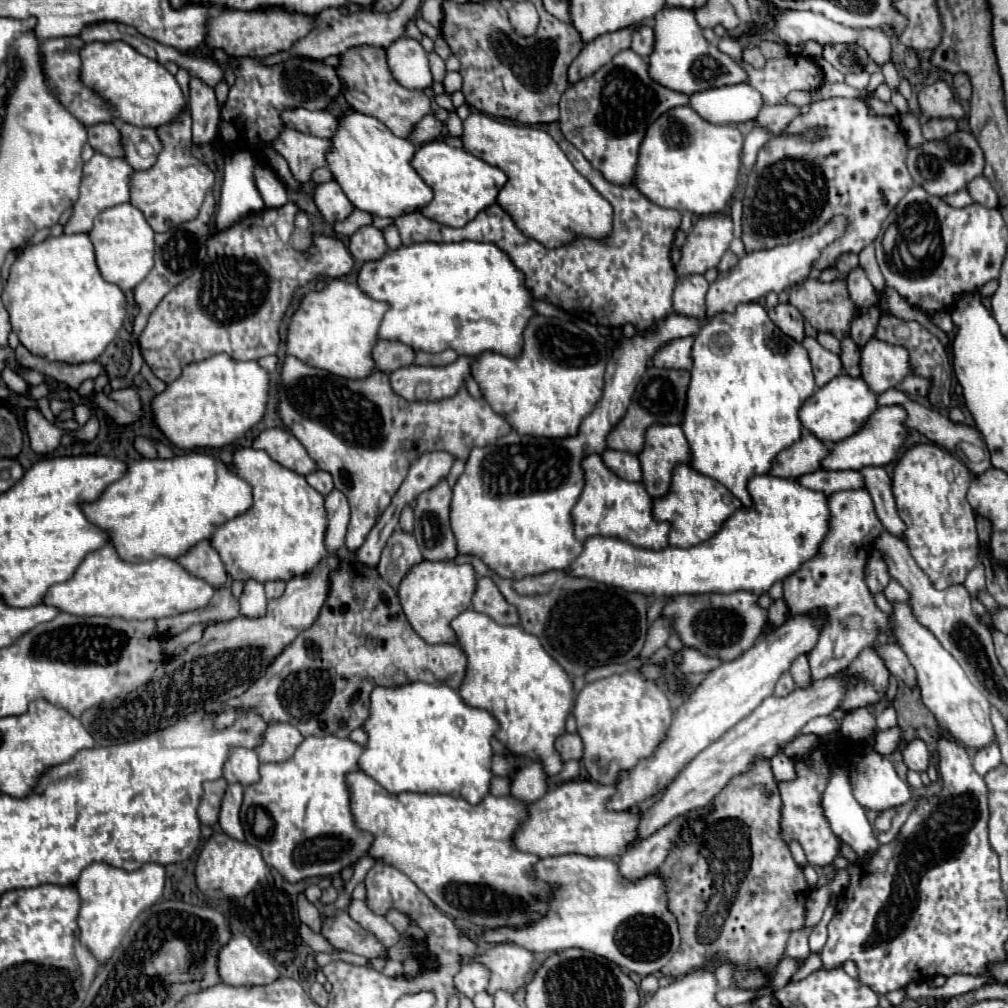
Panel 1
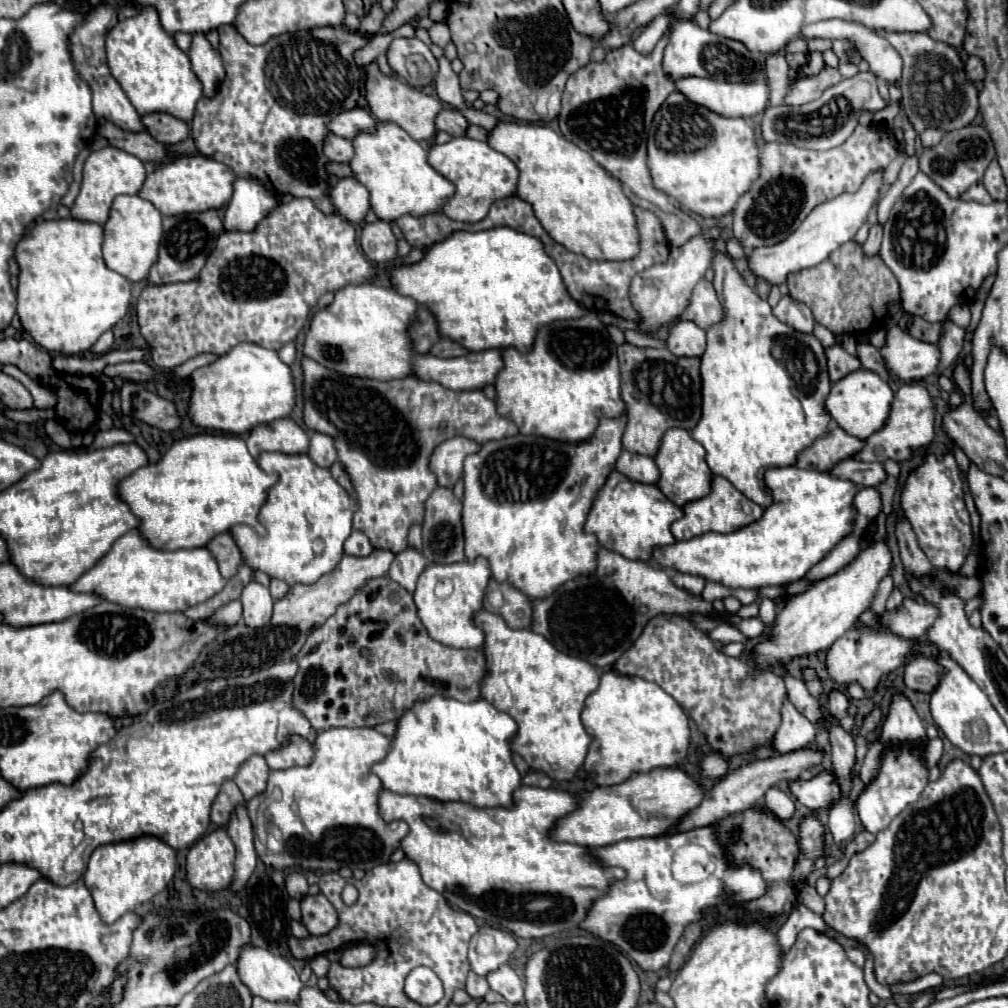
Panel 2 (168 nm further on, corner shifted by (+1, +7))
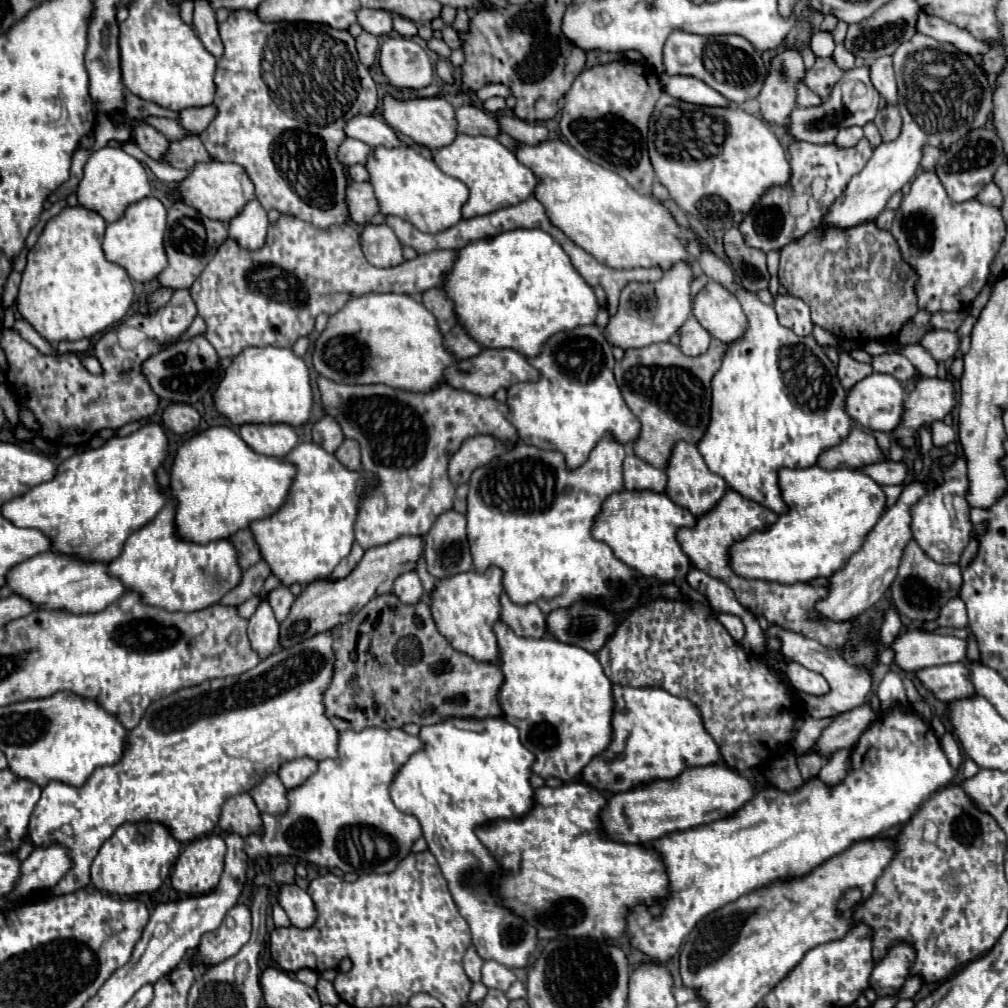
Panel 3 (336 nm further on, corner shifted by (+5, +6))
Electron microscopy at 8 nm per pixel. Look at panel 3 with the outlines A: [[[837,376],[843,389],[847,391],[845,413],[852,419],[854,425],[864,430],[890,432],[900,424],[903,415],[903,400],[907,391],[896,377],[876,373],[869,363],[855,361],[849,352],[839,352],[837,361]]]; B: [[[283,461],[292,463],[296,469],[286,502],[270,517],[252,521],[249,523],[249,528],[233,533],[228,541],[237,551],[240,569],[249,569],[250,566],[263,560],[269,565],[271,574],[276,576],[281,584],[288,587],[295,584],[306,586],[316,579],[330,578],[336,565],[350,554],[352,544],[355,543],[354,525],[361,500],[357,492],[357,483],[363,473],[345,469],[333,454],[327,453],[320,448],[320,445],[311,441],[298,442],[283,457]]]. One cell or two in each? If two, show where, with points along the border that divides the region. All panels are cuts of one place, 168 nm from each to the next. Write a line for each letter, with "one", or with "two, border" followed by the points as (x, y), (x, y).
A: two, border (875, 372), (864, 376), (847, 392)
B: two, border (249, 528), (255, 544), (262, 559)

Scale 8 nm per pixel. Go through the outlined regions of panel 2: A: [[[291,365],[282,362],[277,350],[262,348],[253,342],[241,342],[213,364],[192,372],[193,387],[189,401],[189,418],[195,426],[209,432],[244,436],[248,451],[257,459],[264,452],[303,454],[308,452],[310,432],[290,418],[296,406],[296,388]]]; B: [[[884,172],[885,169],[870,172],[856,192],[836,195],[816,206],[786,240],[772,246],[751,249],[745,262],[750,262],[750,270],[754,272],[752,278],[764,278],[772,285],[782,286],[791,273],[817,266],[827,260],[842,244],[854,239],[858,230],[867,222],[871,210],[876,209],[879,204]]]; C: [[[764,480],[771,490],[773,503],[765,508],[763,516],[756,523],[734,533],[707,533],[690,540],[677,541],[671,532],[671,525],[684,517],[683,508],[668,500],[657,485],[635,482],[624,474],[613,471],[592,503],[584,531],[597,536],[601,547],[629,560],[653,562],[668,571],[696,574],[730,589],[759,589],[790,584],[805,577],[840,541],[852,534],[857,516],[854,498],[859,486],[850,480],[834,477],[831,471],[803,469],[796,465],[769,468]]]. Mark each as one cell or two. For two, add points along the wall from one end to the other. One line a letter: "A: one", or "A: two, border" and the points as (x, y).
A: two, border (289, 417), (260, 423), (244, 436)
B: one
C: two, border (677, 541), (659, 548), (657, 547), (652, 552), (652, 561)

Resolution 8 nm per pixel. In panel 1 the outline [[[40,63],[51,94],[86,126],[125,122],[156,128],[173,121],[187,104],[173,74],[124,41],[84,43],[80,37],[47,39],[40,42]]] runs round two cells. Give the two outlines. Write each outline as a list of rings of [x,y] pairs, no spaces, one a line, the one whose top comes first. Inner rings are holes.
[[[58,37],[40,42],[40,63],[47,87],[57,101],[84,125],[112,122],[112,110],[104,103],[104,99],[100,99],[96,92],[81,84],[79,50],[83,44],[80,37]]]
[[[124,41],[84,43],[79,56],[81,84],[104,99],[112,110],[113,124],[125,122],[141,128],[160,127],[173,121],[187,104],[173,74]]]

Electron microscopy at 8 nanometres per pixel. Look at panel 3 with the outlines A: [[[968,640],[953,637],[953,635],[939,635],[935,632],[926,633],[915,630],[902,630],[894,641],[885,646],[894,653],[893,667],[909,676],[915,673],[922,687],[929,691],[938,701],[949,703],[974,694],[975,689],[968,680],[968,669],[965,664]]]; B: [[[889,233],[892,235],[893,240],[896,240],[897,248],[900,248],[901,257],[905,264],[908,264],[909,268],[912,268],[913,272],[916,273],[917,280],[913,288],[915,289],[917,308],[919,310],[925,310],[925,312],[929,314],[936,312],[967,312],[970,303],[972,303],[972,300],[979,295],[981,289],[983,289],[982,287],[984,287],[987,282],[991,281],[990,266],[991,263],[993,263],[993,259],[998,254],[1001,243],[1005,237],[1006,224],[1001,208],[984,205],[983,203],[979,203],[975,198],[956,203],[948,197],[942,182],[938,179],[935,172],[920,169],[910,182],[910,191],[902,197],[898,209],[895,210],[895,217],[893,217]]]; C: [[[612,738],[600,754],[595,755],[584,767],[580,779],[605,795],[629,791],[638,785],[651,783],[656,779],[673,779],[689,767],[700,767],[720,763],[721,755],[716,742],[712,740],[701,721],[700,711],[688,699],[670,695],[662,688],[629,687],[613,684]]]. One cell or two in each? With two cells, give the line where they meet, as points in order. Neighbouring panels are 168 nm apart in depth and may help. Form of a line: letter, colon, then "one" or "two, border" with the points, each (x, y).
A: two, border (964, 662), (956, 661), (933, 664), (914, 672)
B: one
C: one

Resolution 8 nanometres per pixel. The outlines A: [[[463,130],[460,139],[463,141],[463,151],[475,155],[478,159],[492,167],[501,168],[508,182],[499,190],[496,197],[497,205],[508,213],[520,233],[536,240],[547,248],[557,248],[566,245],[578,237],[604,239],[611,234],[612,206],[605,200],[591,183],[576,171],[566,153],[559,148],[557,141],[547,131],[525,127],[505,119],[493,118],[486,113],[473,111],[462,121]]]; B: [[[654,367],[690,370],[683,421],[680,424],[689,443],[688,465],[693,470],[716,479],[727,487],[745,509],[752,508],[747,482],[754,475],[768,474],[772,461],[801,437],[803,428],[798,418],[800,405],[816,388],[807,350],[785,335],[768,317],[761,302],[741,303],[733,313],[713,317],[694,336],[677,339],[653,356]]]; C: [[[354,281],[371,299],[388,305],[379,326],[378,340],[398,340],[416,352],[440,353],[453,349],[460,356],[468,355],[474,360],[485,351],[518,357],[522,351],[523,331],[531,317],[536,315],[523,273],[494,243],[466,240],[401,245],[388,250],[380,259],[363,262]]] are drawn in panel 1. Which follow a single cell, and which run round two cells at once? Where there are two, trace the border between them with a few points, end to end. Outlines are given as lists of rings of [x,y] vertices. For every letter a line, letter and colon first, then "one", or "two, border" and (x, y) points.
A: one
B: two, border (694, 336), (690, 350), (690, 370)
C: one

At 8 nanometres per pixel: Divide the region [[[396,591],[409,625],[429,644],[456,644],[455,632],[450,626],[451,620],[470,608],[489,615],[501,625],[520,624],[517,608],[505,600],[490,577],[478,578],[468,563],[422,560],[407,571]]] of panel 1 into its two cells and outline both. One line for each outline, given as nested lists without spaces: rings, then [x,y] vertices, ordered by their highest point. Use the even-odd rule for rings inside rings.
[[[422,560],[413,565],[399,582],[396,591],[405,617],[415,633],[429,644],[456,644],[455,632],[450,626],[451,620],[472,608],[471,598],[477,579],[478,575],[468,563]]]
[[[490,577],[477,579],[471,603],[475,611],[489,615],[491,619],[501,625],[520,624],[517,608],[505,600]]]

